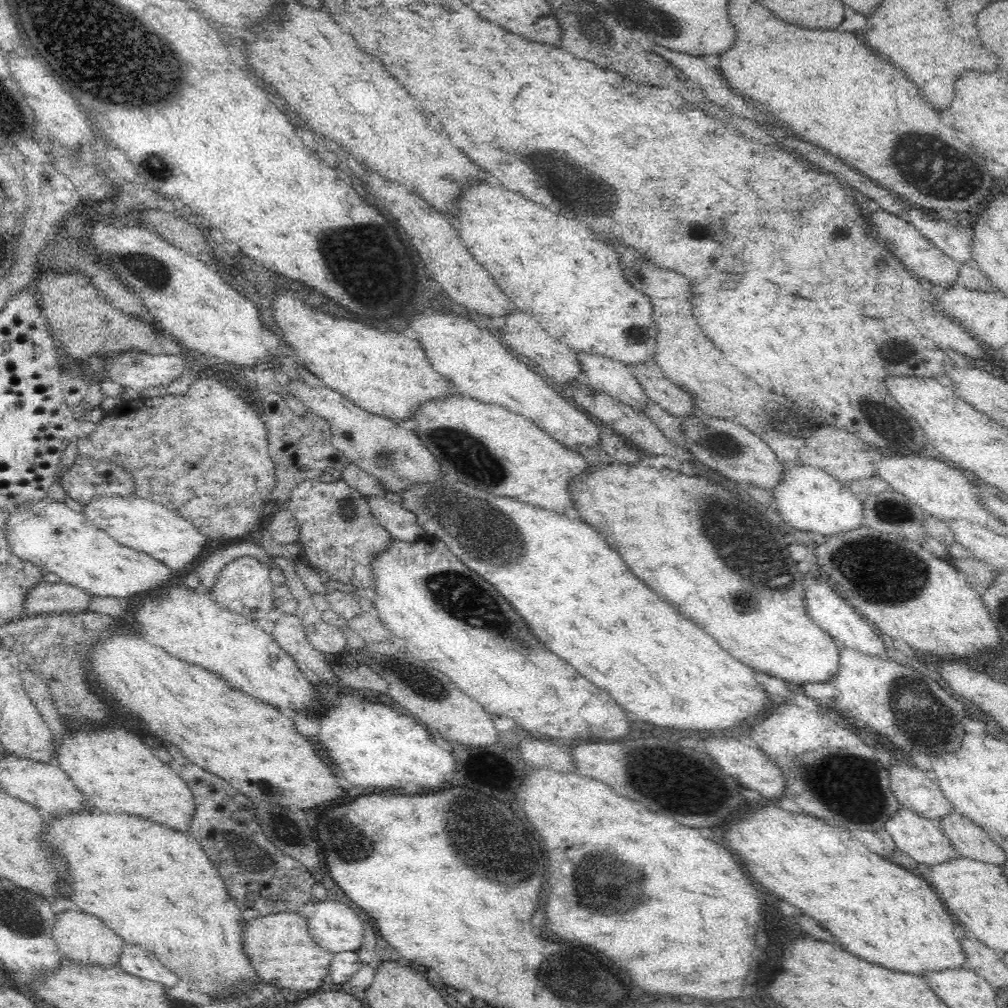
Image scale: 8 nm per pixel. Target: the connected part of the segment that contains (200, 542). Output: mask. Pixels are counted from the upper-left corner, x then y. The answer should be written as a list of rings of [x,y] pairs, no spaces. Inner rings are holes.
[[[134,496],[94,497],[81,504],[84,518],[118,544],[154,557],[174,571],[184,570],[206,550],[209,536],[202,534],[190,521],[162,504]]]

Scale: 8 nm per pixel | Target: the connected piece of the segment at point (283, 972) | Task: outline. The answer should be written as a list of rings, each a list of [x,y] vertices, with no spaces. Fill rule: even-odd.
[[[279,912],[245,922],[241,941],[244,953],[250,958],[252,968],[264,984],[274,984],[280,990],[304,992],[315,990],[329,971],[334,953],[318,946],[309,935],[309,924],[305,912]]]

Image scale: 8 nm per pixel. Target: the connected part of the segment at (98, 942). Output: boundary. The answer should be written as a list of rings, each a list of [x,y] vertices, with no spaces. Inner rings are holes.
[[[64,911],[55,915],[55,923],[53,924],[53,939],[64,958],[70,961],[76,961],[83,965],[94,965],[111,967],[119,962],[122,954],[122,947],[125,945],[124,940],[120,938],[115,932],[112,932],[97,916],[86,914],[82,916],[82,912]]]

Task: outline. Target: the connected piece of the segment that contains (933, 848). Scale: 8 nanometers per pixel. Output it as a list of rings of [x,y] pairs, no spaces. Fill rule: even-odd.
[[[898,809],[890,820],[884,823],[882,830],[892,836],[896,850],[906,852],[910,858],[914,858],[920,864],[934,866],[960,857],[949,839],[937,827],[936,821],[918,816],[910,809]]]

